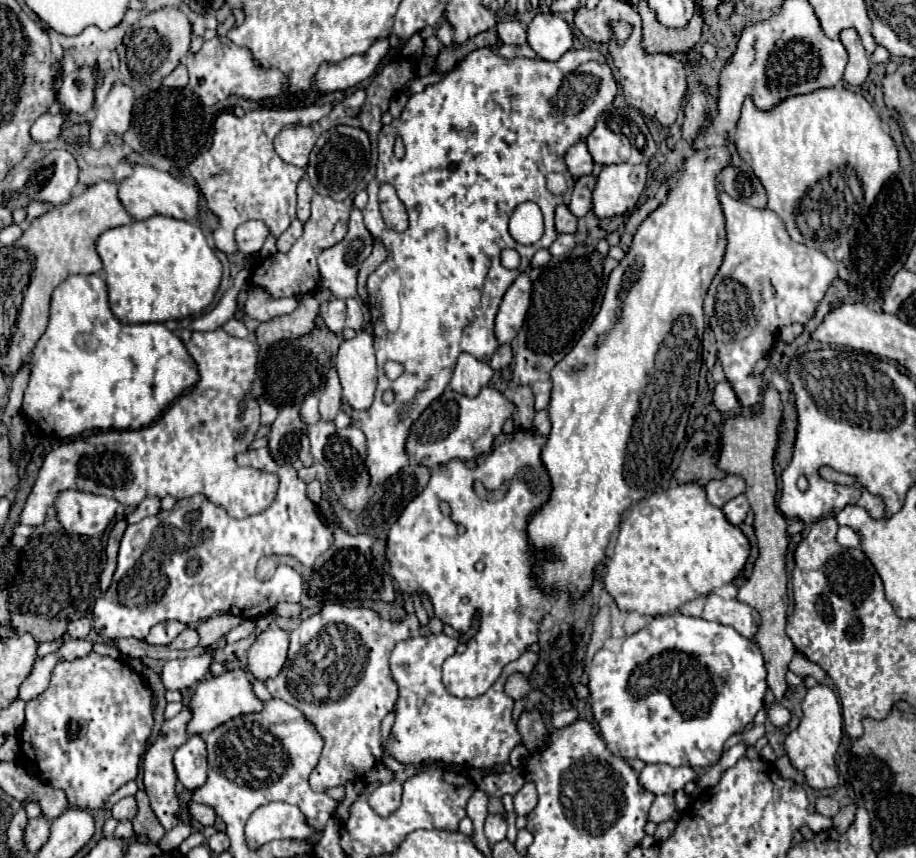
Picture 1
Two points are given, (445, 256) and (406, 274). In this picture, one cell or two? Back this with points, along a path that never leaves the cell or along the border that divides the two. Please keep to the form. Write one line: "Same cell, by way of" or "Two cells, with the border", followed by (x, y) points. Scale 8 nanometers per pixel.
Same cell, by way of (423, 263)

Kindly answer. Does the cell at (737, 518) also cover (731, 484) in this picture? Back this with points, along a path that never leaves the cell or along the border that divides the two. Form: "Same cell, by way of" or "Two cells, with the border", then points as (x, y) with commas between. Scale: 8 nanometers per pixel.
Two cells, with the border (722, 508), (726, 503), (728, 503), (728, 501), (734, 499), (734, 497), (738, 497), (738, 495), (745, 494)

